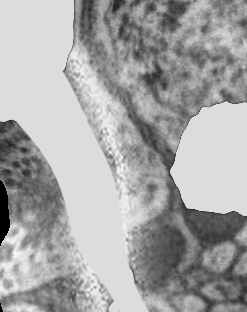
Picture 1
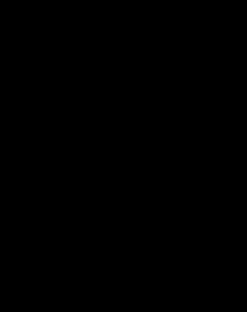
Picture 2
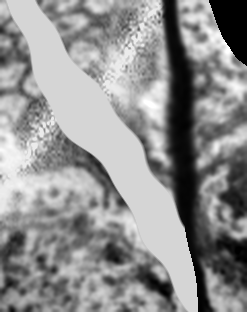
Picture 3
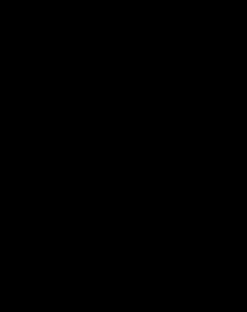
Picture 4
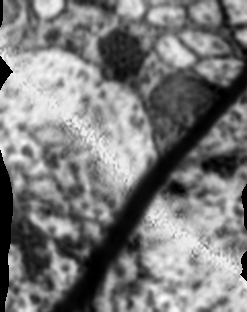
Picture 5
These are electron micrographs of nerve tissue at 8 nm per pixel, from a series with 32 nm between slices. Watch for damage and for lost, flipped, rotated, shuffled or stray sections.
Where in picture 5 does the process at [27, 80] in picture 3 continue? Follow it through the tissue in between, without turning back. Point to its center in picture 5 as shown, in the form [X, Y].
[170, 50]

